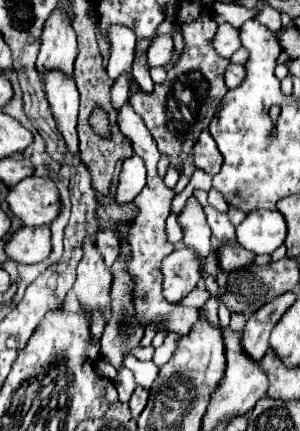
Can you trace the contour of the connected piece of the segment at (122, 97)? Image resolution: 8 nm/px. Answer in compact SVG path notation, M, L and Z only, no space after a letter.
M122 76L122 80L116 80L110 90L110 104L118 110L128 100L128 78Z

